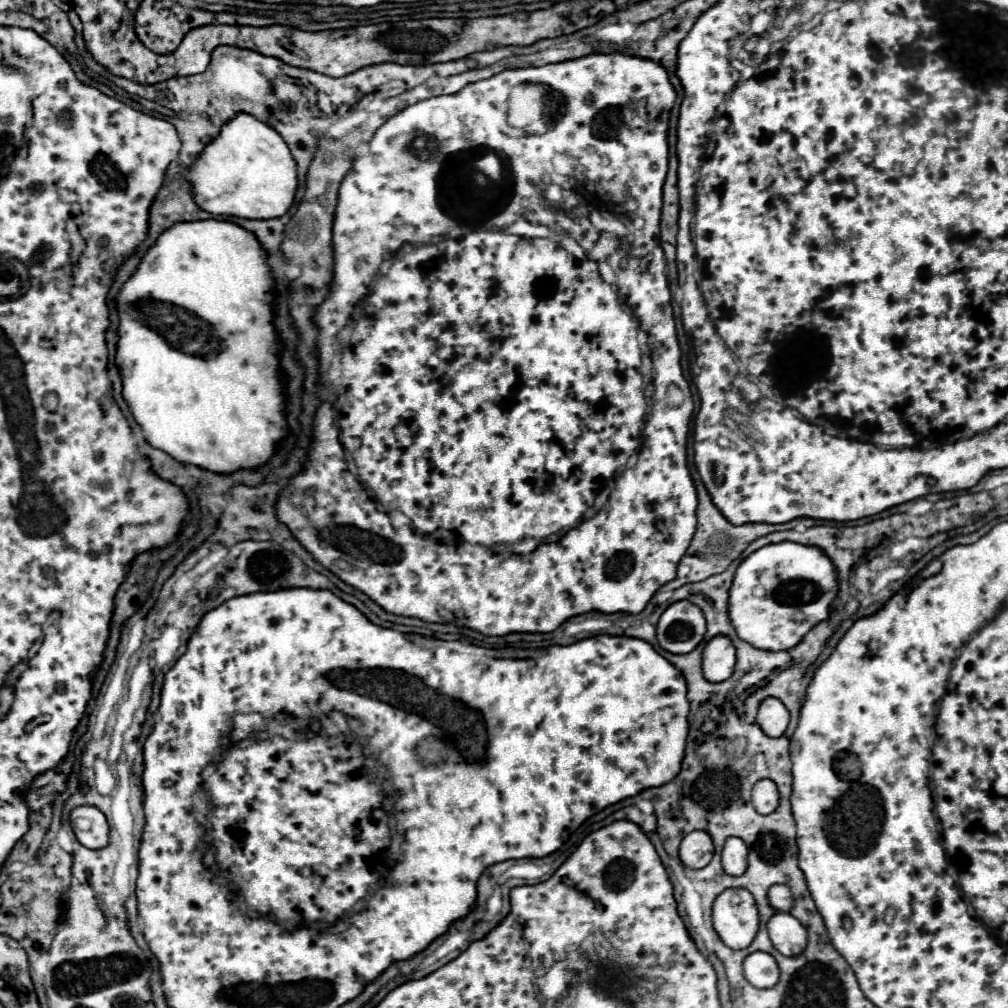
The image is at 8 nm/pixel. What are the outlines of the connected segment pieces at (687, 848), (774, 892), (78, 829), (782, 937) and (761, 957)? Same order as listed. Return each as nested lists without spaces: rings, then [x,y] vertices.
[[[705,831],[689,833],[679,849],[679,857],[685,867],[701,869],[713,859],[713,841]]]
[[[773,885],[769,889],[769,903],[775,911],[789,911],[793,905],[793,895],[787,885]]]
[[[77,807],[71,813],[71,825],[81,845],[87,849],[103,849],[109,845],[109,825],[97,807]]]
[[[775,913],[767,923],[773,947],[787,957],[797,957],[807,947],[807,931],[791,913]]]
[[[751,953],[745,963],[743,963],[743,969],[745,969],[745,979],[753,985],[753,987],[759,987],[759,989],[769,989],[769,987],[775,987],[779,983],[779,965],[775,961],[775,957],[771,957],[769,953]]]

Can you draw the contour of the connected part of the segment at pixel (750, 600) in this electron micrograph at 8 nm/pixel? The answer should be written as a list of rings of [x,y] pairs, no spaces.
[[[783,541],[761,547],[737,567],[729,591],[729,617],[743,641],[757,649],[785,651],[795,647],[817,623],[829,619],[837,595],[837,567],[825,551]]]

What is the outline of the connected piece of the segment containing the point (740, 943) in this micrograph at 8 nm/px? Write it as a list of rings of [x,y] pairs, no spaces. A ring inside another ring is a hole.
[[[725,889],[713,903],[713,927],[731,949],[745,949],[759,931],[759,909],[747,889]]]

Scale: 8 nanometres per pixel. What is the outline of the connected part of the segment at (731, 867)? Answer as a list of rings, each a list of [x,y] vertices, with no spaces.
[[[739,837],[727,839],[723,847],[723,869],[727,875],[739,877],[747,871],[747,845]]]

